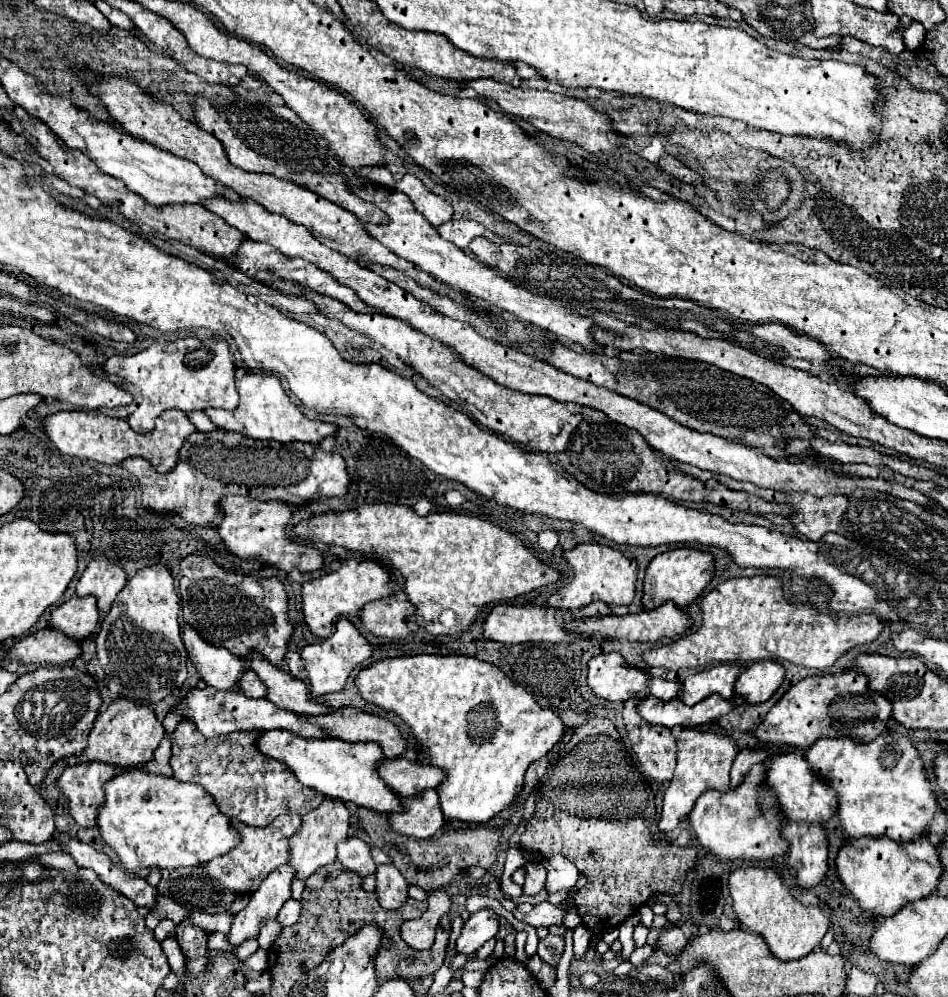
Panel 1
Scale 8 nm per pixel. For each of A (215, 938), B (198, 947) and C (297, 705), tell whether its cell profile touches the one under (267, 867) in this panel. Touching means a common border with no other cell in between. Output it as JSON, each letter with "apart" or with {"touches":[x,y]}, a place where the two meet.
{"A":"apart","B":"apart","C":"apart"}

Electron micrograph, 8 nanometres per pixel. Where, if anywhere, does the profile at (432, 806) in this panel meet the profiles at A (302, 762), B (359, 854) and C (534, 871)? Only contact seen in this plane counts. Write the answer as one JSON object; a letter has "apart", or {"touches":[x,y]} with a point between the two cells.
{"A":{"touches":[396,810]},"B":"apart","C":"apart"}

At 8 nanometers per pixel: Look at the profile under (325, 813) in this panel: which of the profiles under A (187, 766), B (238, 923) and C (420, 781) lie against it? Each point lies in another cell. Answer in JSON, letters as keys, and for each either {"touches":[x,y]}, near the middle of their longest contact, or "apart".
{"A":{"touches":[315,807]},"B":{"touches":[293,868]},"C":"apart"}

